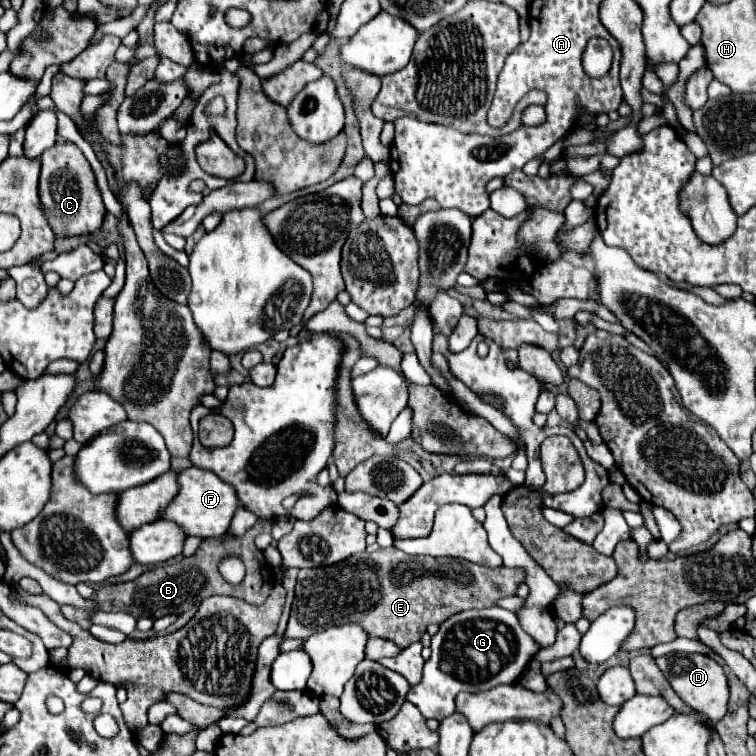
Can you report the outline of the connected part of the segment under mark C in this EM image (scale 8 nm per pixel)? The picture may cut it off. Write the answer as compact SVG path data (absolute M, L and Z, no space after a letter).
M58 143L48 149L42 157L42 173L40 173L40 205L46 209L46 219L54 229L56 237L76 237L96 233L102 227L106 207L102 203L100 191L96 187L96 177L90 169L90 163L82 155L82 151L74 143Z

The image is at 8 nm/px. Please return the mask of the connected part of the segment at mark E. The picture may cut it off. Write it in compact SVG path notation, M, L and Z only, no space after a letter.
M378 549L376 553L356 553L336 565L318 567L318 569L300 569L296 583L296 597L292 603L290 621L286 627L286 639L308 639L314 631L332 625L358 623L370 637L382 637L394 641L400 649L408 647L426 633L430 623L442 623L448 617L466 611L466 609L482 609L496 605L498 599L516 595L520 583L524 583L526 573L510 567L482 567L470 561L458 561L452 557L412 557L402 553L400 549Z

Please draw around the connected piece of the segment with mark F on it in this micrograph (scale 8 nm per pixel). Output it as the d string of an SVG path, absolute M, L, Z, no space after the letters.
M196 467L182 469L176 473L178 481L178 493L162 513L162 519L178 523L182 531L190 537L200 537L200 539L210 539L210 537L220 537L226 533L230 519L234 511L238 509L238 497L232 485L226 485L222 479L218 479L212 471L202 471Z

